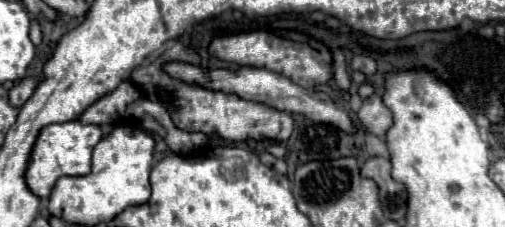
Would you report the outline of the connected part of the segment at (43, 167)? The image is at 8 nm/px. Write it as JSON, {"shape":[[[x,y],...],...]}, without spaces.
{"shape":[[[74,120],[74,122],[44,126],[36,140],[36,146],[32,150],[32,158],[30,158],[28,172],[26,172],[26,182],[28,182],[30,190],[40,198],[48,198],[50,190],[58,178],[88,174],[92,150],[100,140],[102,140],[102,130],[100,130],[100,126],[94,126],[94,124],[82,124],[82,122]]]}

